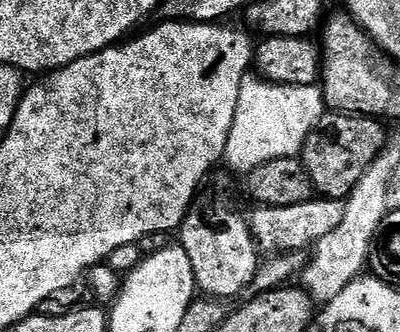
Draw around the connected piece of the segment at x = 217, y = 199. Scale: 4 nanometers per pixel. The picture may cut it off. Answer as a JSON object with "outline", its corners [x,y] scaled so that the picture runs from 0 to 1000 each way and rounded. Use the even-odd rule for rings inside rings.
{"outline":[[[555,587],[488,596],[450,687],[450,738],[480,786],[485,861],[508,892],[578,907],[603,877],[625,877],[650,789],[635,711],[613,645],[603,648]]]}

